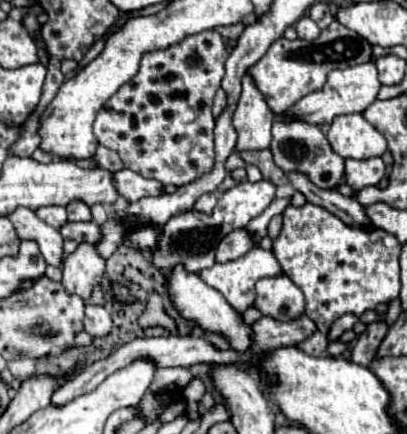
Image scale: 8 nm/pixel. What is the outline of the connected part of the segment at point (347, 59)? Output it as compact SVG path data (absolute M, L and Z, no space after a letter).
M334 20L326 30L322 30L322 36L318 36L310 44L306 40L276 40L276 44L272 44L272 48L252 68L248 68L248 72L256 80L256 86L264 94L272 112L282 112L306 94L320 90L326 84L328 72L336 68L350 68L354 64L364 64L370 60L370 44L362 36Z

